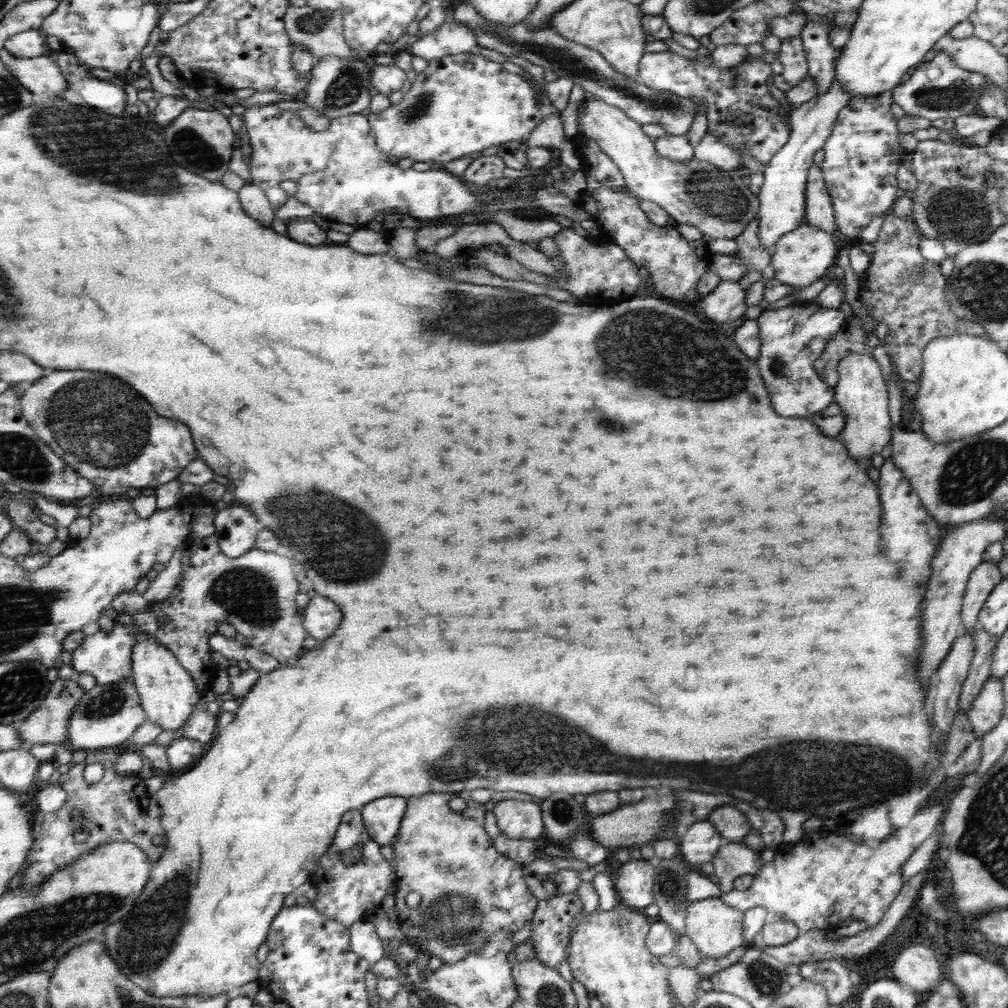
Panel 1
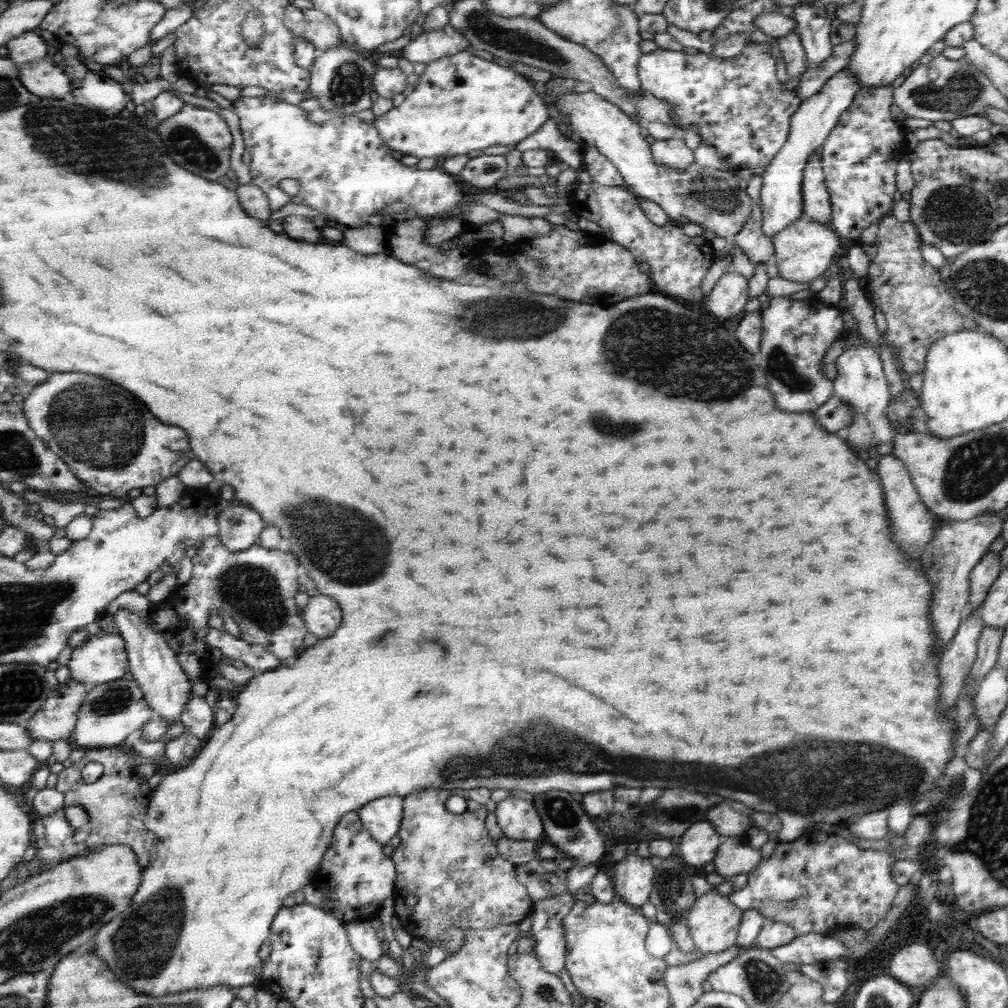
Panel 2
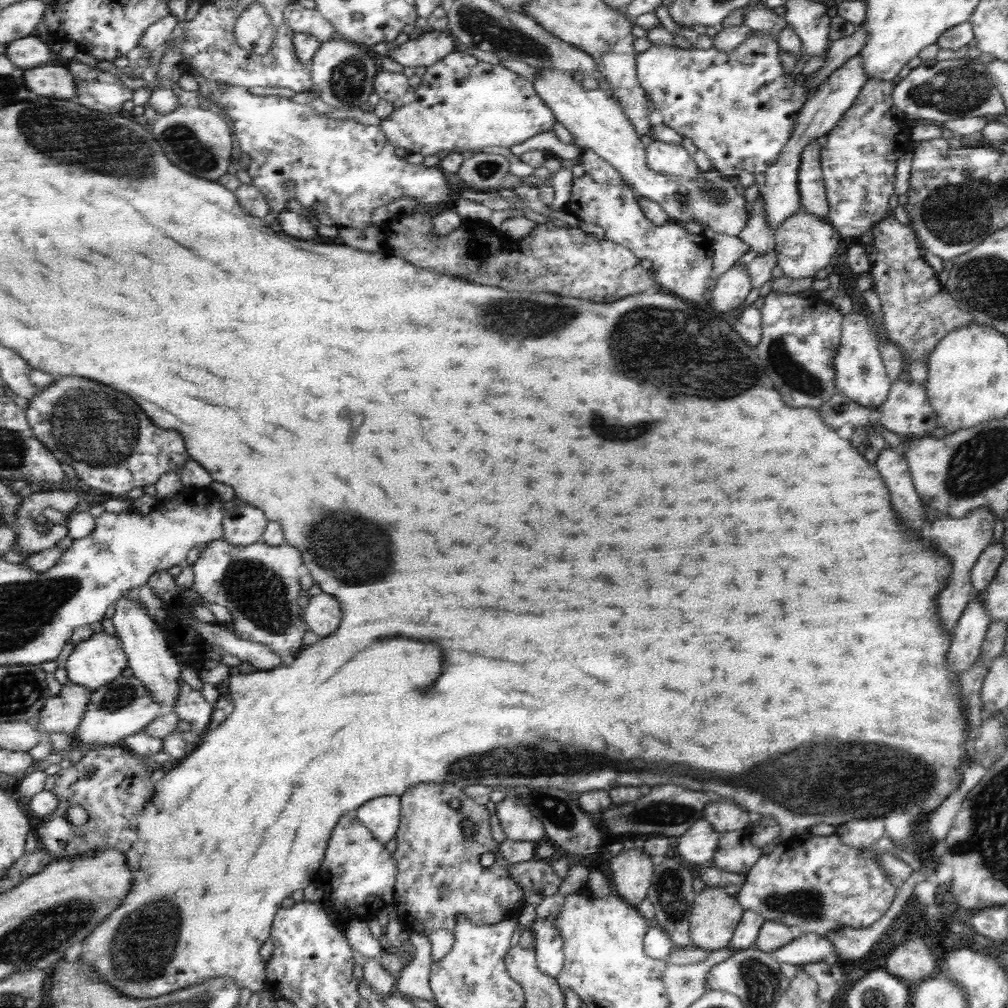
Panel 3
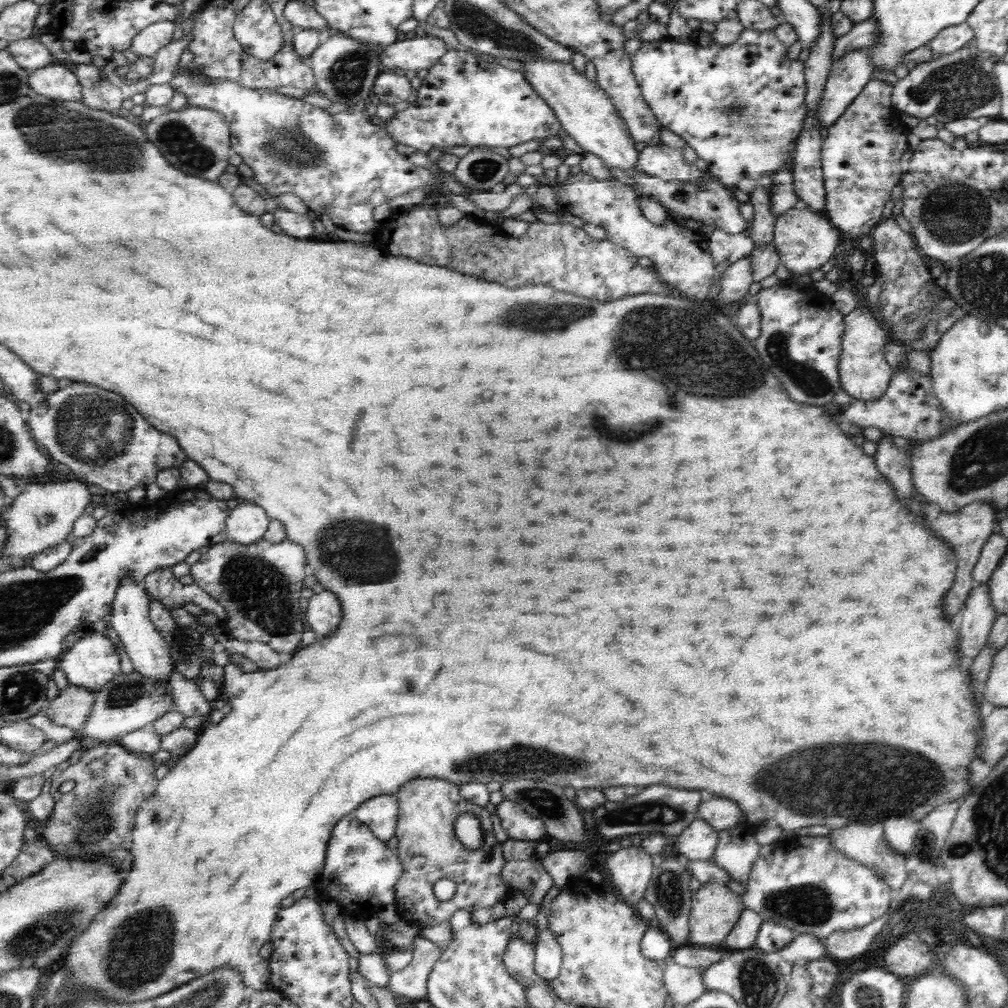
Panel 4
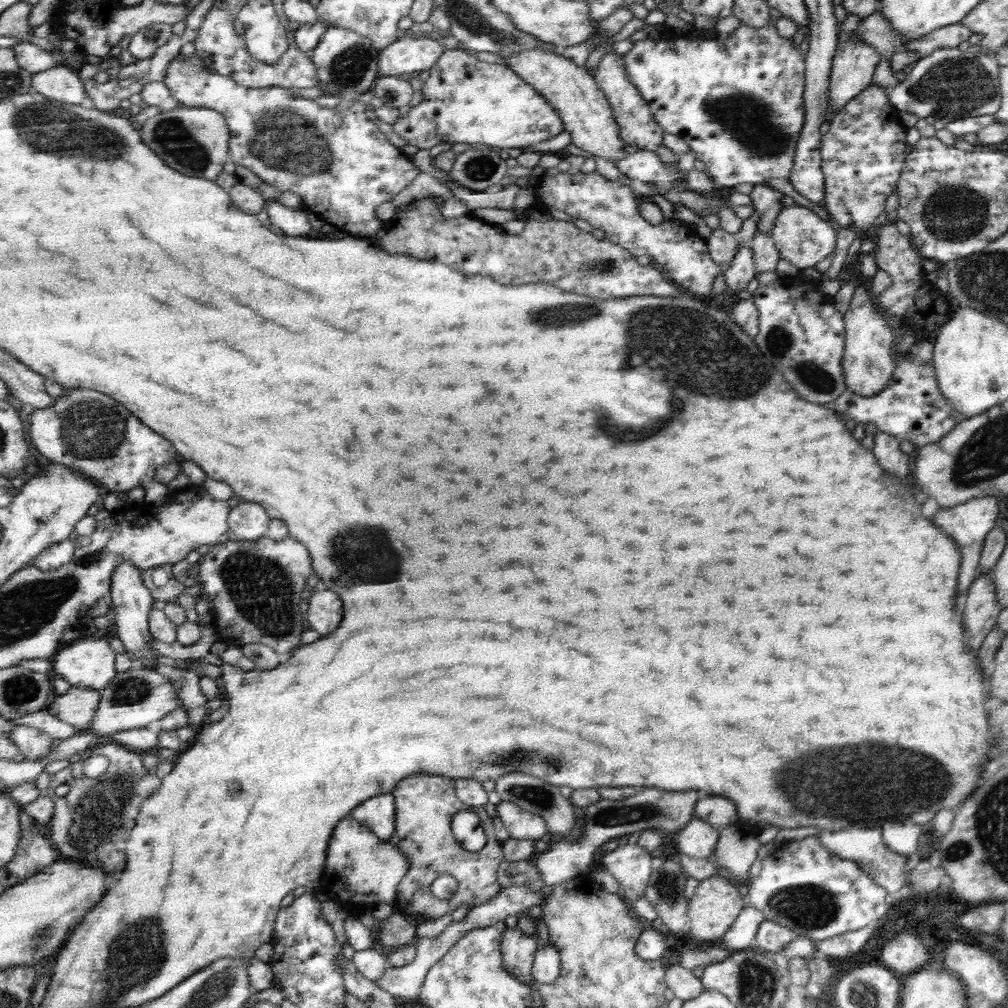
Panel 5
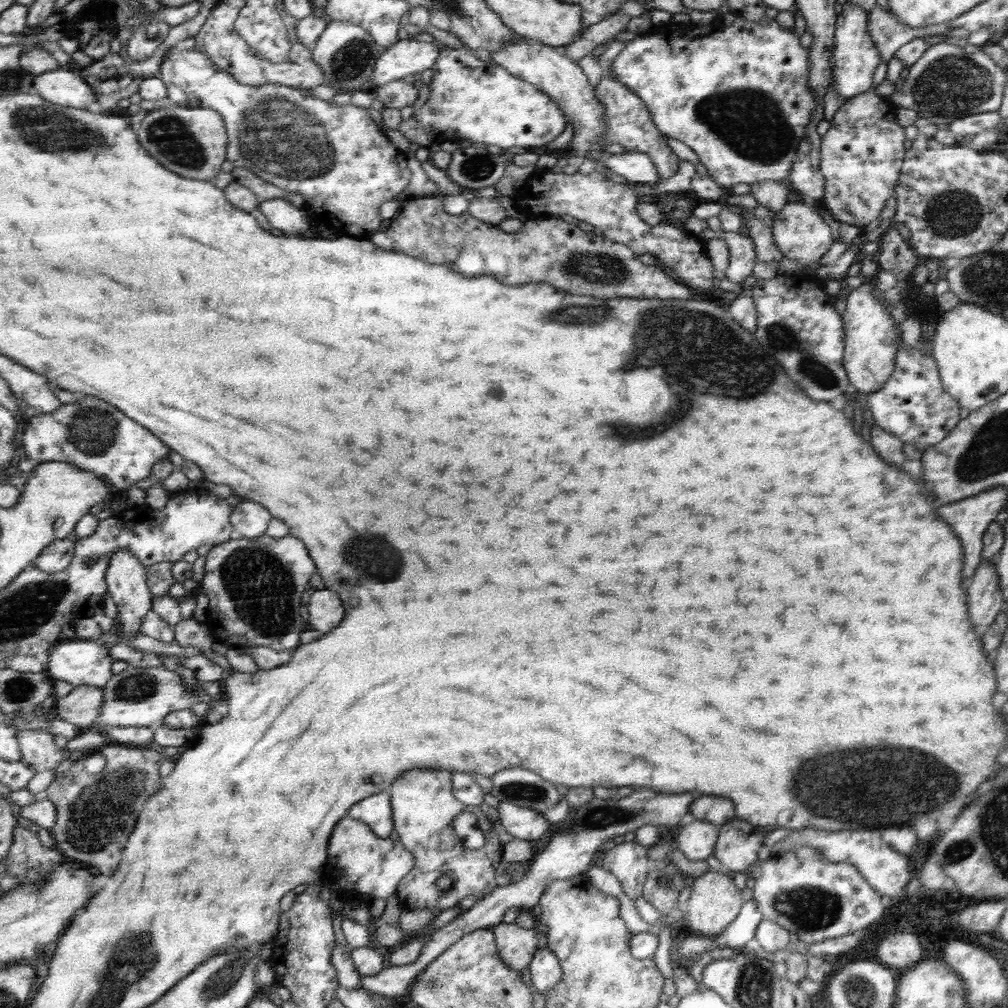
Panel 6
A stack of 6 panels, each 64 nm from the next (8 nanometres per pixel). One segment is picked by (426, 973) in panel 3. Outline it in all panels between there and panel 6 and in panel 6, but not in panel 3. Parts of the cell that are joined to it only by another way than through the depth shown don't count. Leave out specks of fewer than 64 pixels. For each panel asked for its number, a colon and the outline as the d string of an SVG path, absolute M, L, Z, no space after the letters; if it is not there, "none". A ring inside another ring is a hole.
4: M417 936L413 942L415 948L415 958L413 962L399 972L391 972L391 982L389 990L393 990L397 996L403 998L417 998L417 1000L427 1000L429 996L429 978L435 968L435 964L441 960L443 952L439 946L423 936Z
5: M523 884L523 886L507 886L507 888L503 888L503 892L499 892L499 896L495 896L495 900L489 900L487 904L481 904L481 906L471 908L463 922L451 922L451 924L443 930L443 934L439 934L437 938L417 938L417 942L415 942L415 946L417 946L417 960L411 962L409 966L403 966L403 968L389 968L389 970L385 972L385 976L383 976L381 980L377 980L377 984L379 984L383 990L391 992L395 998L409 998L409 1000L419 998L421 992L423 992L423 984L425 984L425 980L427 980L427 976L429 976L429 970L431 970L435 964L439 964L441 958L445 958L445 954L449 954L449 950L451 950L461 938L465 938L465 936L469 934L469 930L495 926L495 924L503 922L503 920L509 918L509 916L521 916L521 914L527 912L529 908L533 908L533 906L537 906L537 904L541 906L543 902L545 902L545 892L537 894L537 892L533 892L533 886L529 886L529 884Z
6: M635 788L635 792L631 792L625 798L621 798L621 796L611 798L611 800L593 798L591 802L585 802L583 806L575 808L575 812L571 812L571 820L567 820L567 826L553 834L549 846L533 858L533 862L529 864L531 870L523 880L509 884L509 886L499 886L495 892L491 892L491 896L485 896L471 910L459 914L453 922L435 930L417 962L413 962L409 966L389 966L375 976L363 976L363 988L371 990L375 994L383 994L387 998L391 998L391 996L411 996L413 986L419 980L421 972L429 964L433 964L437 958L441 958L443 952L447 952L459 940L463 940L467 934L483 930L483 928L499 926L503 922L503 914L507 914L507 910L511 910L511 908L531 910L533 906L541 904L541 896L545 894L549 884L553 884L557 880L569 880L573 876L585 874L589 870L591 856L595 854L597 846L603 844L605 840L611 840L615 836L623 836L625 832L631 832L631 830L645 826L645 824L657 826L661 830L669 830L671 826L677 828L679 820L689 812L691 802L693 802L693 794L659 794L659 792L653 792L653 790L637 790L637 788Z

